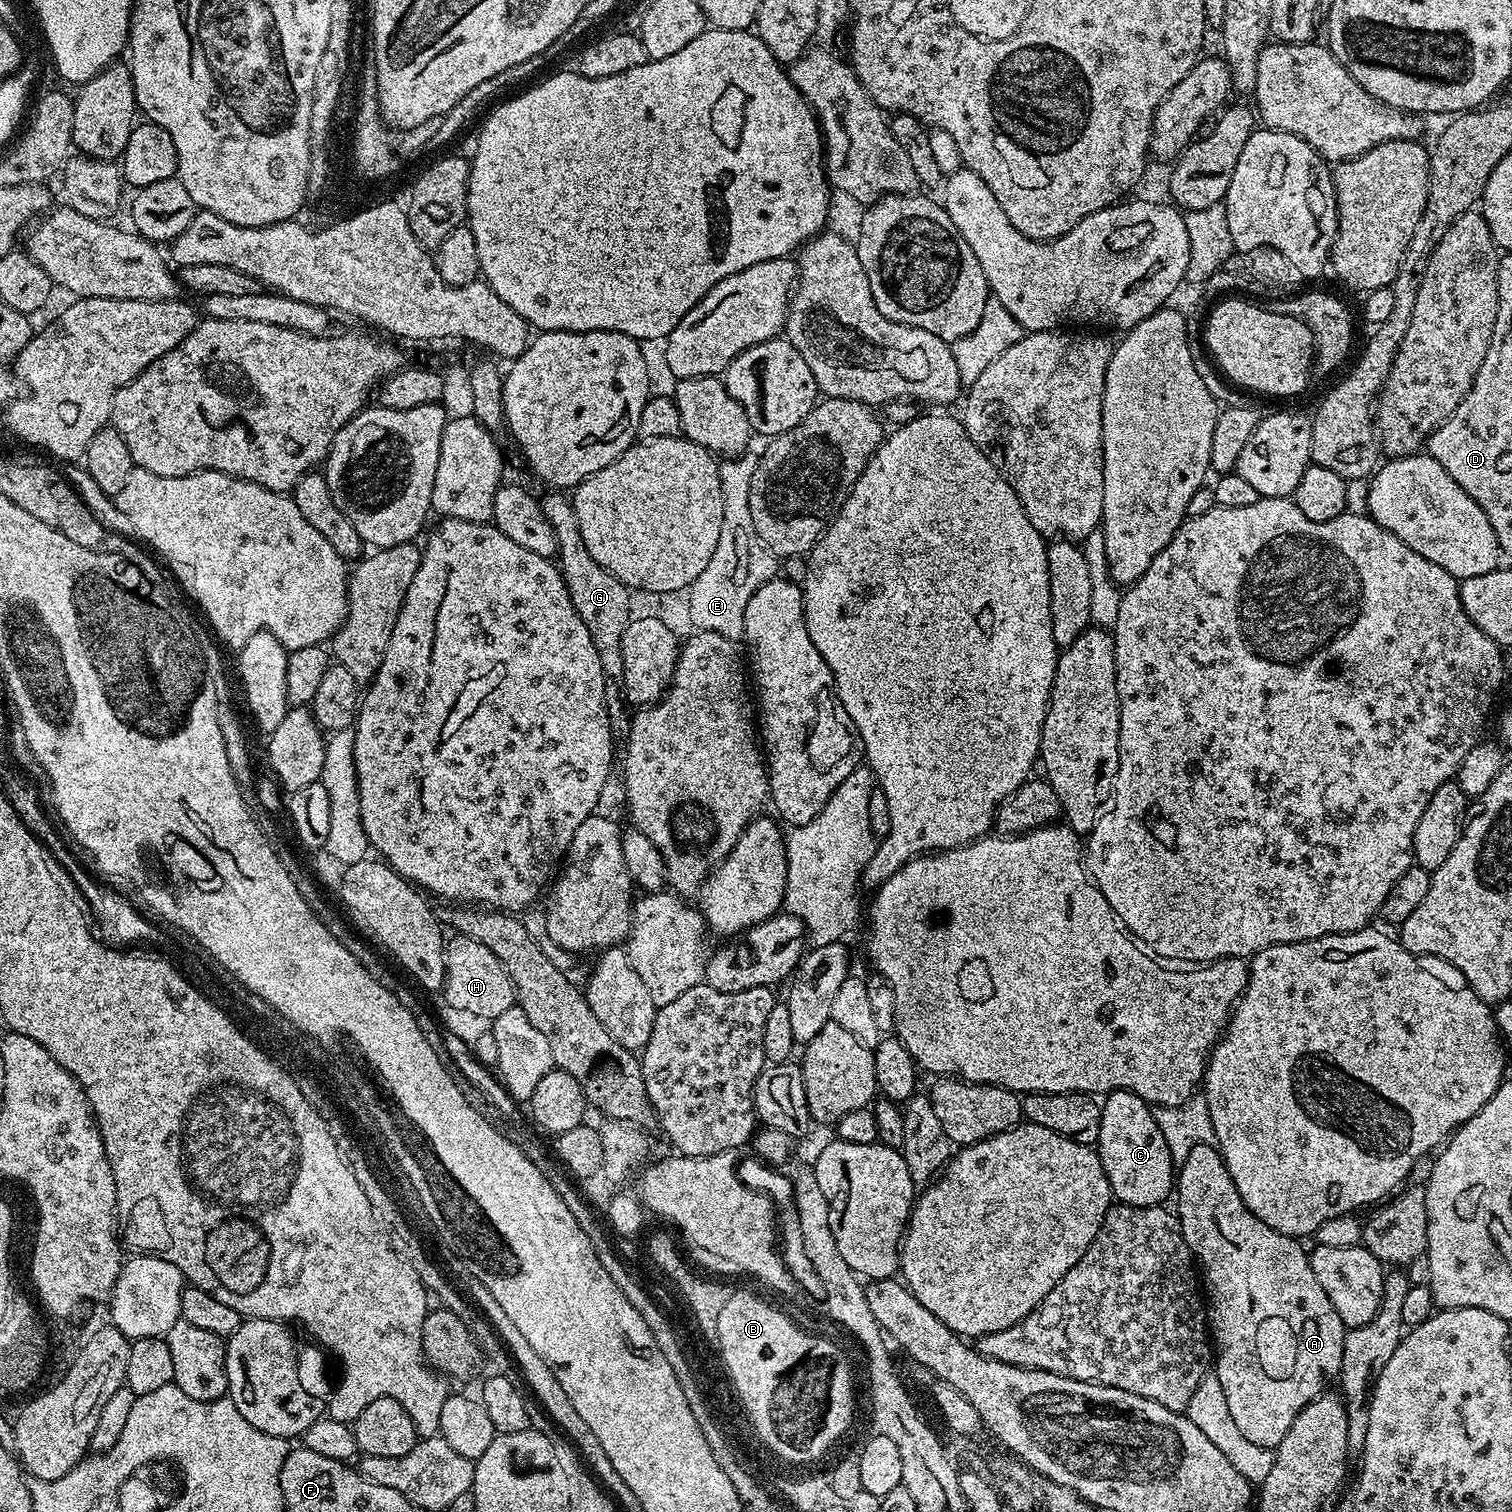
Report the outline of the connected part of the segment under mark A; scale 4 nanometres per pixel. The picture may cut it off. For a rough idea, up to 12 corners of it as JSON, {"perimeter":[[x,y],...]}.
{"perimeter":[[1219,1148],[1174,1176],[1236,1432],[1275,1449],[1346,1331]]}

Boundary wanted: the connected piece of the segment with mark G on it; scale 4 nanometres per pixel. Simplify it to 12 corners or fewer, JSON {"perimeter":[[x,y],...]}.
{"perimeter":[[548,494],[558,567],[605,677],[622,674],[630,590],[586,550],[571,499]]}

